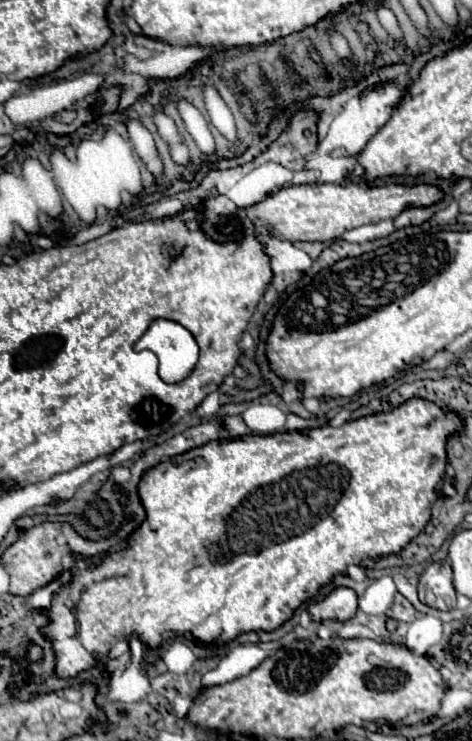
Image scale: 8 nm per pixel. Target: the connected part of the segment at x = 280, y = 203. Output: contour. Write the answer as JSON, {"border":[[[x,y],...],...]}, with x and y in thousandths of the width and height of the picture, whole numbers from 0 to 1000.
{"border":[[[758,246],[725,248],[665,248],[665,251],[614,251],[597,254],[568,270],[525,281],[525,291],[538,302],[581,305],[581,318],[593,324],[644,324],[644,327],[699,327],[720,321],[733,310],[831,297],[864,281],[907,281],[941,267],[941,256],[919,248],[814,248],[784,251]]]}

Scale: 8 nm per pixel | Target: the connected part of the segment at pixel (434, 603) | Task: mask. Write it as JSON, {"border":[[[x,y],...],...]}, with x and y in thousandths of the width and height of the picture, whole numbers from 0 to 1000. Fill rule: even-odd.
{"border":[[[949,756],[915,758],[890,777],[886,804],[898,815],[928,823],[958,823],[966,818],[966,796],[958,791],[958,764]]]}

